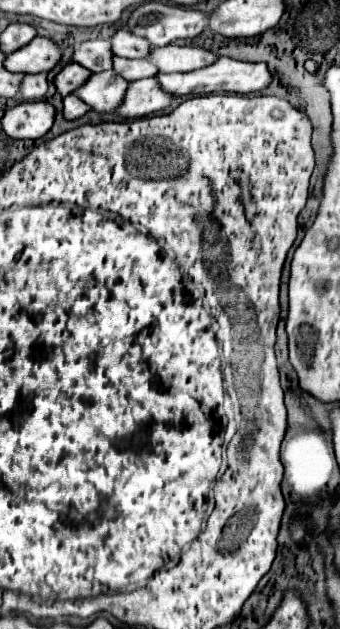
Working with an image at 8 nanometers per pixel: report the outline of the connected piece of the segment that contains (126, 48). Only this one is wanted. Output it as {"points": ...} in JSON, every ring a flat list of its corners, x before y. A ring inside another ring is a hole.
{"points":[[122,28,112,36,112,50,122,58,148,58,148,50,152,50,152,46,150,42,144,42,144,38]]}

